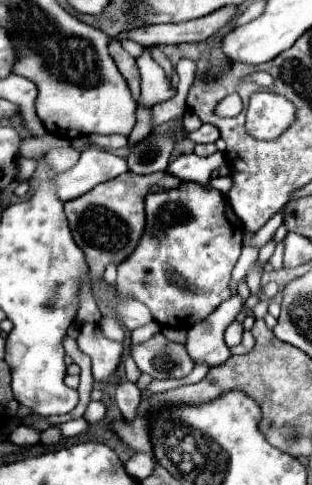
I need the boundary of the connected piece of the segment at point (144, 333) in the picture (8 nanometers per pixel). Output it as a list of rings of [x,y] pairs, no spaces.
[[[149,323],[147,327],[141,327],[141,329],[135,329],[135,331],[131,331],[131,345],[137,345],[137,343],[143,343],[143,341],[147,341],[155,331],[159,331],[161,327],[159,325],[155,325],[155,323]]]

